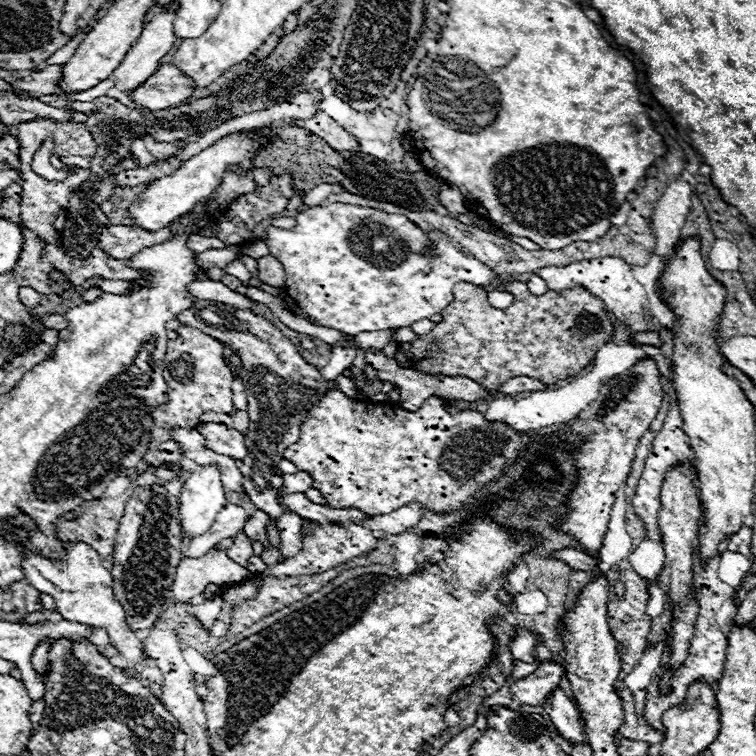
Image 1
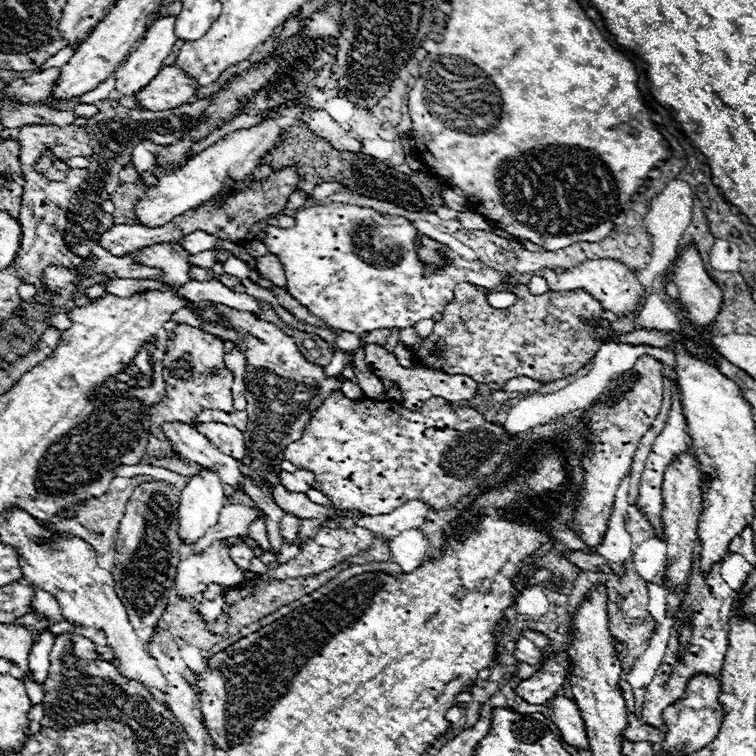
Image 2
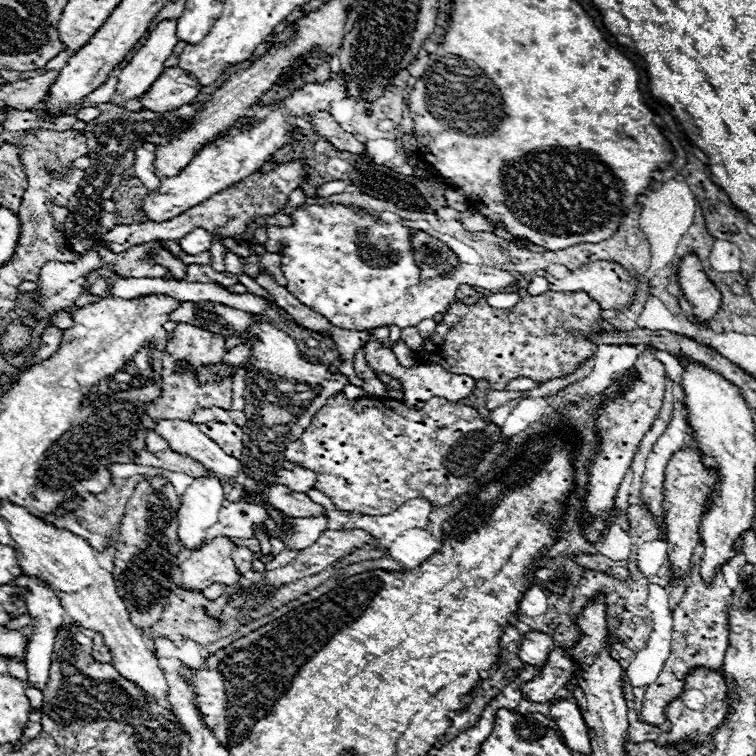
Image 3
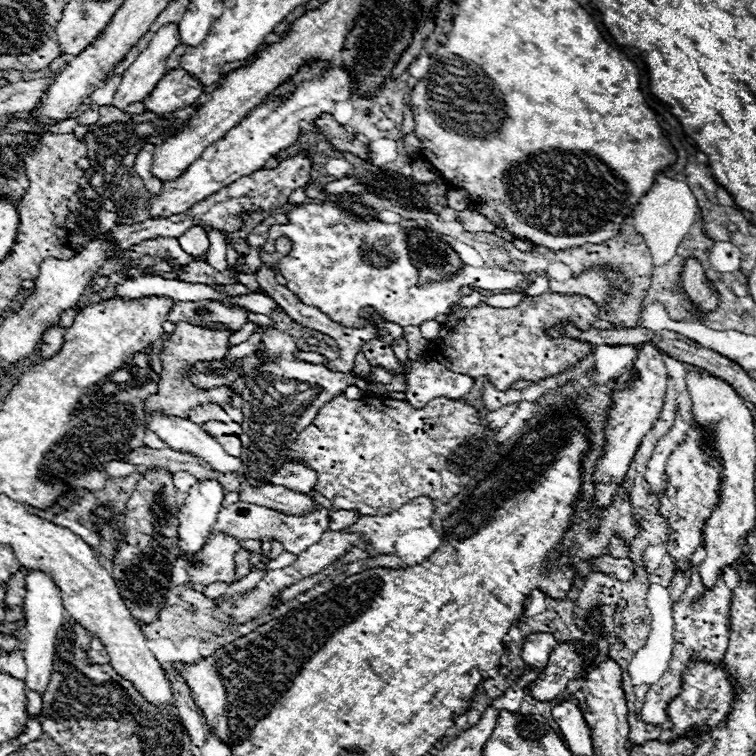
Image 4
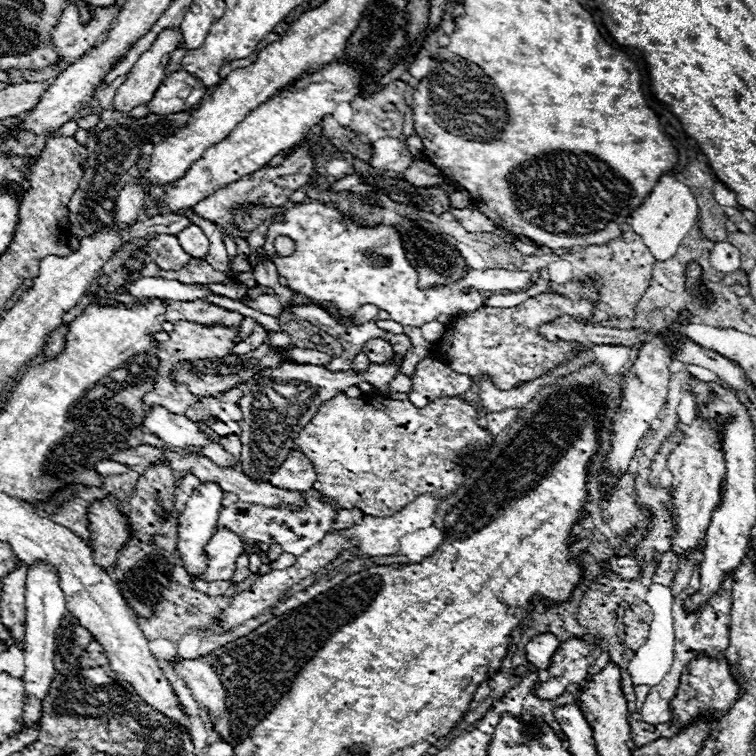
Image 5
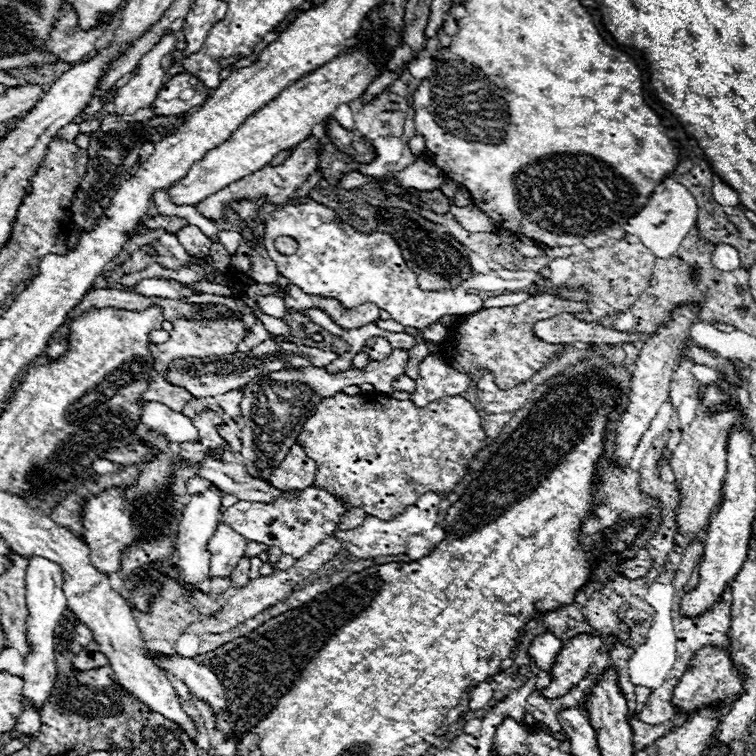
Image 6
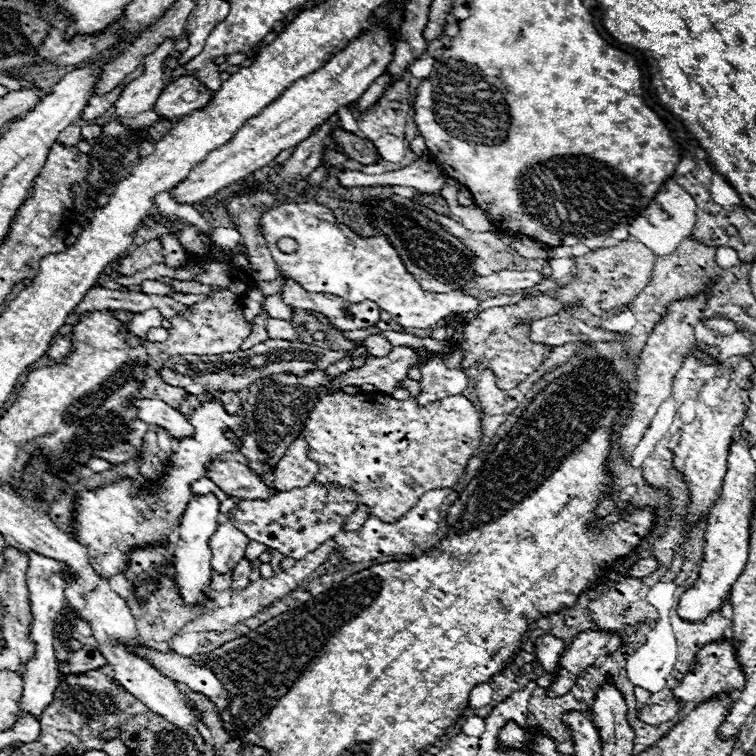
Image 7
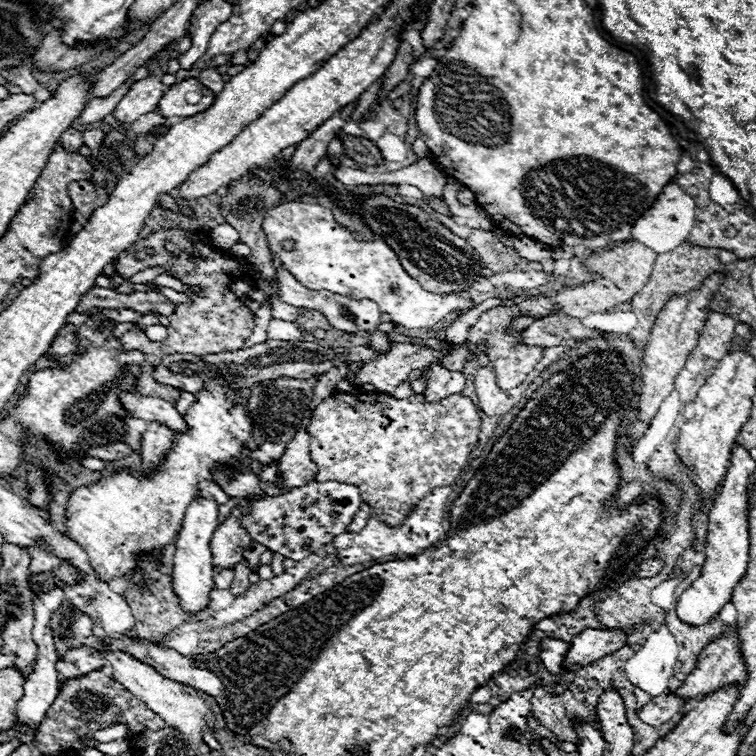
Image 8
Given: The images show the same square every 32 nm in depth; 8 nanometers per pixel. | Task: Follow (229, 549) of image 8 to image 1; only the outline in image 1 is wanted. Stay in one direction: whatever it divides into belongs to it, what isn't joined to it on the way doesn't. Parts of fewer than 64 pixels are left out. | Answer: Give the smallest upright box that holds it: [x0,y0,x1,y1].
[172,548,248,602]

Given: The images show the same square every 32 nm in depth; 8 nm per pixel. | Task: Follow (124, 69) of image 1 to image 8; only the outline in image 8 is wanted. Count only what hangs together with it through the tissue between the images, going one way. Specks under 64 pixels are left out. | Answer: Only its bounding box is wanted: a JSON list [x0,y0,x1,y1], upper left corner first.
[114,60,166,124]

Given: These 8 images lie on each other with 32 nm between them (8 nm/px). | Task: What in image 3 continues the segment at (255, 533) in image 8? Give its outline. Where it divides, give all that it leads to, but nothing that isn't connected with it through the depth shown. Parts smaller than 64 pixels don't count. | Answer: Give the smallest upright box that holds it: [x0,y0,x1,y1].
[204,502,328,550]

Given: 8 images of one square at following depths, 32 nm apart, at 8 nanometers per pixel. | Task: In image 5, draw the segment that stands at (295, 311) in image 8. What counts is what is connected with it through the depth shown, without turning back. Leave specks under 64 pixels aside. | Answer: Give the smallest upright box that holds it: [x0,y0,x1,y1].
[246,294,284,316]

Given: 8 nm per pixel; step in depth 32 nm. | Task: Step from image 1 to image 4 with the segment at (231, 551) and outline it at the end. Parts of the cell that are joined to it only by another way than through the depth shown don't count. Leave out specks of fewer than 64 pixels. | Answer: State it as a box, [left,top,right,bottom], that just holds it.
[236,548,250,580]

